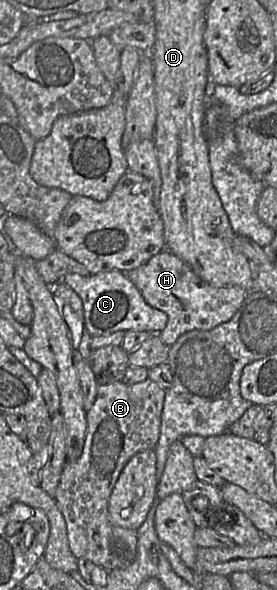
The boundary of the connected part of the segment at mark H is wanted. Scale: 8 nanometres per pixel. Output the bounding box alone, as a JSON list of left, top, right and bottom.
[125,249,248,346]

